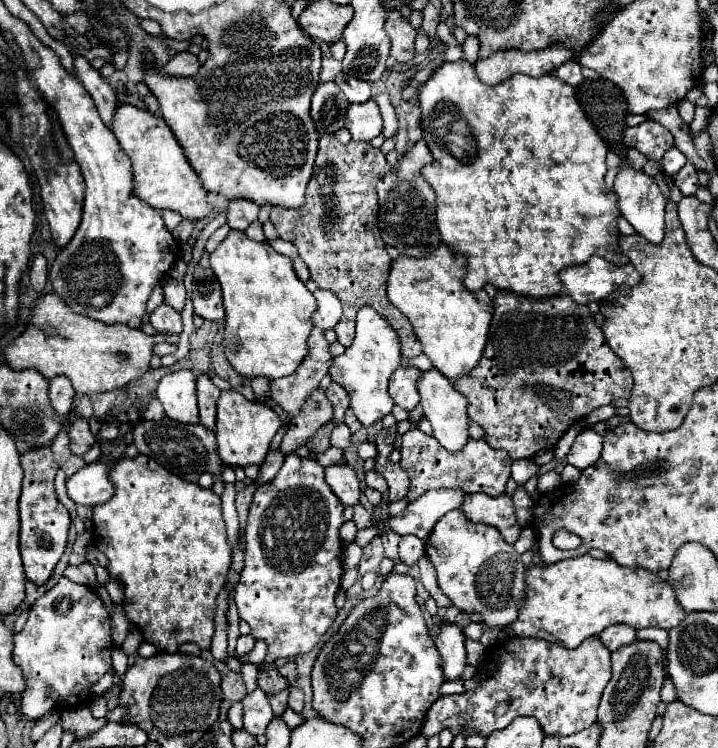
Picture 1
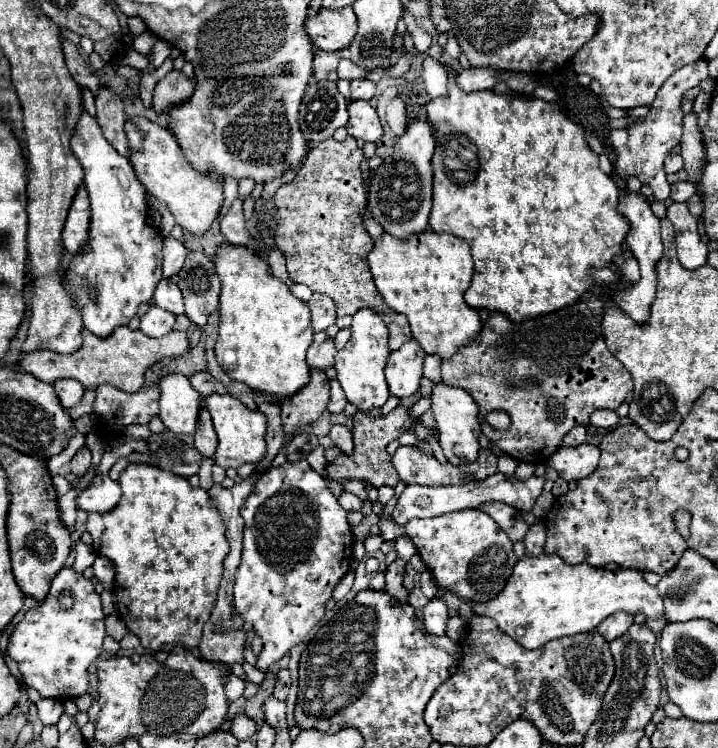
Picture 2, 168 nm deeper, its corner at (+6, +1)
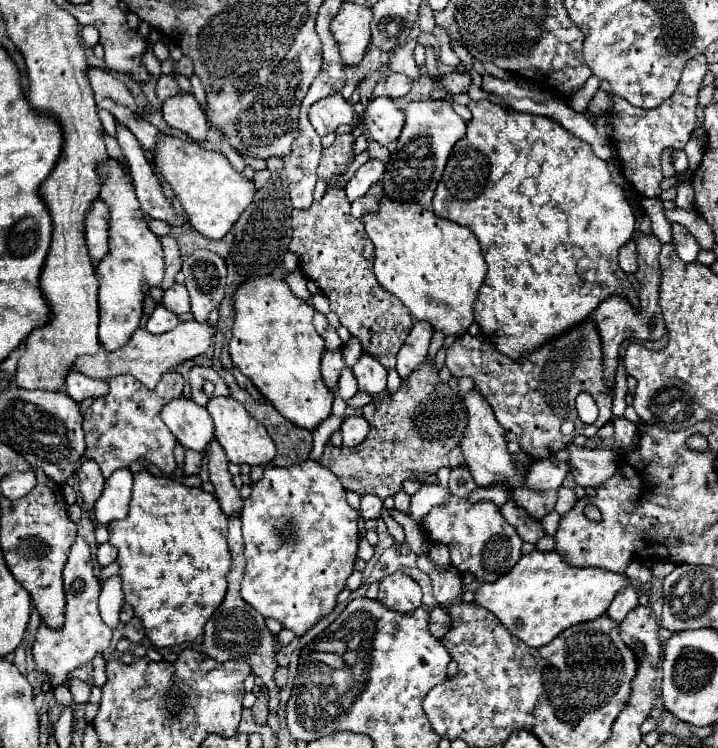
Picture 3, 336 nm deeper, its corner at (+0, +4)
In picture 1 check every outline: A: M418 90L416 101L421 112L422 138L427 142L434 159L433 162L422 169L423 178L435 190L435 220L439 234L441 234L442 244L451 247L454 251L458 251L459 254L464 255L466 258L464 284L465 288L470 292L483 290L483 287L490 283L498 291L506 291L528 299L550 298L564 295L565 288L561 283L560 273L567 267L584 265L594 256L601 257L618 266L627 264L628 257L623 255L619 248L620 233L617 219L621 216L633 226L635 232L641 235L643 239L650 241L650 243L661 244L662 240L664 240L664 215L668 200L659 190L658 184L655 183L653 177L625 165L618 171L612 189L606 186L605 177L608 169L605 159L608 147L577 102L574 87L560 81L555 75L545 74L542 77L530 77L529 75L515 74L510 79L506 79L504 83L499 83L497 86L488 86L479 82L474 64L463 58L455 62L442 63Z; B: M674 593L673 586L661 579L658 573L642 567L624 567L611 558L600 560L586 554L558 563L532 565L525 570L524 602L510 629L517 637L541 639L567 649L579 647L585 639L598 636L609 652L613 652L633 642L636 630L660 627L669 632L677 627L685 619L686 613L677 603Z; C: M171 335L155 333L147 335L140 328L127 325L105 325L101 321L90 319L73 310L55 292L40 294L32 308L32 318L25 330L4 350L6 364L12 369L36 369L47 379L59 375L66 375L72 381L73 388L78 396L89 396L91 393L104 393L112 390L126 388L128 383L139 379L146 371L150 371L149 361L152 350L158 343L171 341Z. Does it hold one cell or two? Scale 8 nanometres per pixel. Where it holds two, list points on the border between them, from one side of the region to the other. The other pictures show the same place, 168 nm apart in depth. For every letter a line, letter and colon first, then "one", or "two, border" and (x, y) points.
A: two, border (613, 189), (617, 198), (617, 206), (622, 215)
B: two, border (636, 629), (629, 624), (621, 622), (609, 625), (597, 635)
C: one

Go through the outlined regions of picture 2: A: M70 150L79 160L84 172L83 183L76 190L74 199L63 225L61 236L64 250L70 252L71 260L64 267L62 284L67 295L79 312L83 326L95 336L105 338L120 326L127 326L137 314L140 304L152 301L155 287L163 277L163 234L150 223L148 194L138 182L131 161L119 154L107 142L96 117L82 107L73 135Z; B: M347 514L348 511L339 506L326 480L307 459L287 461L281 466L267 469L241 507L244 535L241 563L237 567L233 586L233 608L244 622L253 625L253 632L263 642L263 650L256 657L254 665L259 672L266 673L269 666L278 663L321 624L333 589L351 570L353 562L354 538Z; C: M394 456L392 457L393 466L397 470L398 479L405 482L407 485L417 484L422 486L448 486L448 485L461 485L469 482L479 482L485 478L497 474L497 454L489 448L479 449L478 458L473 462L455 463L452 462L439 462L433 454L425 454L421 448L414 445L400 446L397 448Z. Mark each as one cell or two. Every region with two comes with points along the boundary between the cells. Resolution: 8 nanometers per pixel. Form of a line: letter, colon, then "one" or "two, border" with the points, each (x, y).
A: two, border (83, 182), (87, 192), (90, 211), (87, 238), (85, 243), (72, 254)
B: one
C: one

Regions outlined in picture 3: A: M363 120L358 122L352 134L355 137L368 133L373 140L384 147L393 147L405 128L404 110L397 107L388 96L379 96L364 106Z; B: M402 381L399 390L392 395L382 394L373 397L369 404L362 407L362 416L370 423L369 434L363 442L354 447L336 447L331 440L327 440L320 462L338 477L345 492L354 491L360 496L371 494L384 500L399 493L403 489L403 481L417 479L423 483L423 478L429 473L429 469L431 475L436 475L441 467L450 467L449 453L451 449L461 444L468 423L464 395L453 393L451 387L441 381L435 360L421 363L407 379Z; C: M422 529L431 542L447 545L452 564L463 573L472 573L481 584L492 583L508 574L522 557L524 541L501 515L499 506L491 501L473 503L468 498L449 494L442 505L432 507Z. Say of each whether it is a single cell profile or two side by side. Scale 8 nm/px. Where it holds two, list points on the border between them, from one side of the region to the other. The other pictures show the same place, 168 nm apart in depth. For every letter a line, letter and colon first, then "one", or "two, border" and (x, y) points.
A: one
B: one
C: one

